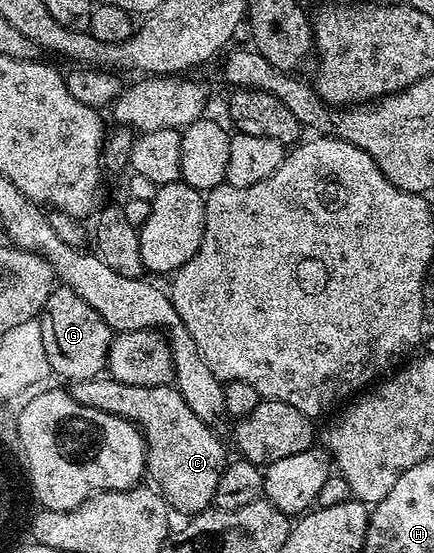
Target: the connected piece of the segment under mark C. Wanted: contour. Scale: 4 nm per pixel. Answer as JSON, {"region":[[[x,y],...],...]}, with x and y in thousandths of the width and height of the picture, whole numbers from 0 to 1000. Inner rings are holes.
{"region":[[[228,682],[164,691],[157,705],[184,732],[247,743],[251,750],[272,750],[316,769],[336,792],[336,852],[357,866],[362,886],[403,926],[454,928],[491,911],[498,877],[507,877],[525,825],[509,797],[493,788],[500,785],[433,740],[408,700],[286,696],[286,689]]]}

